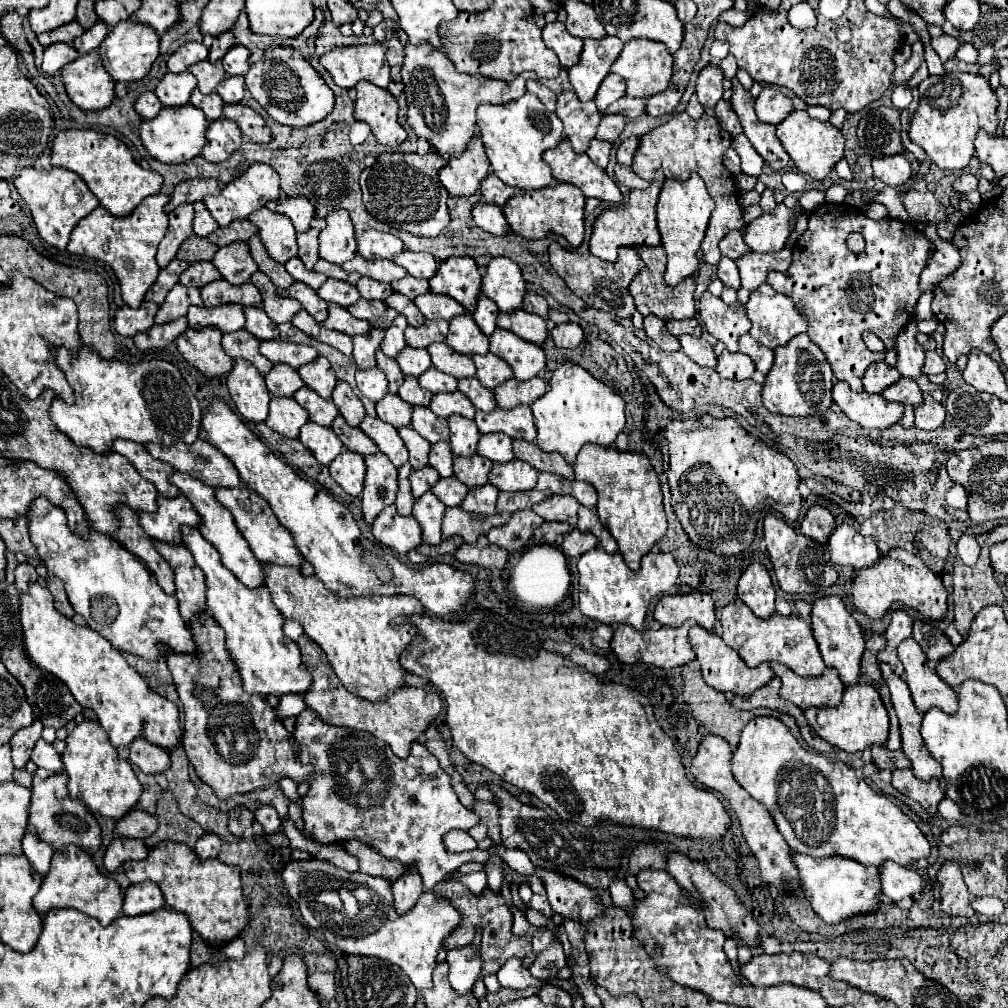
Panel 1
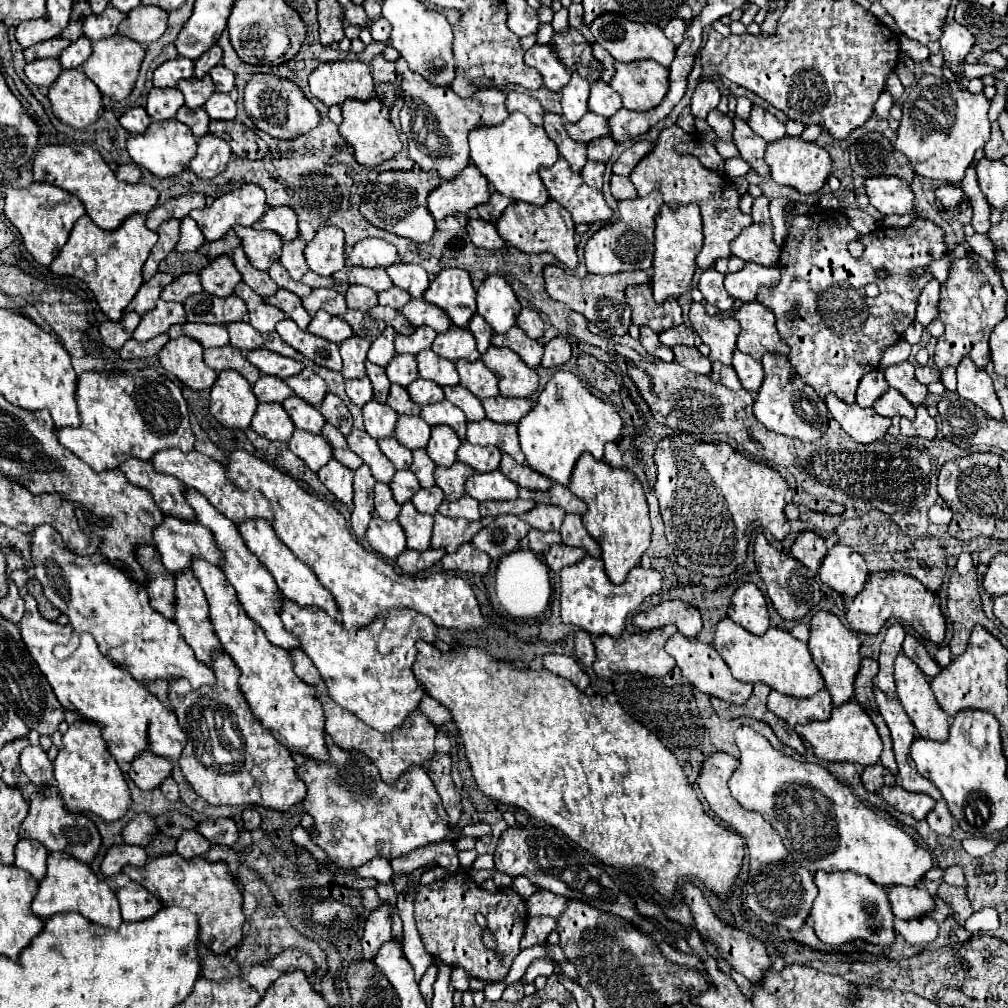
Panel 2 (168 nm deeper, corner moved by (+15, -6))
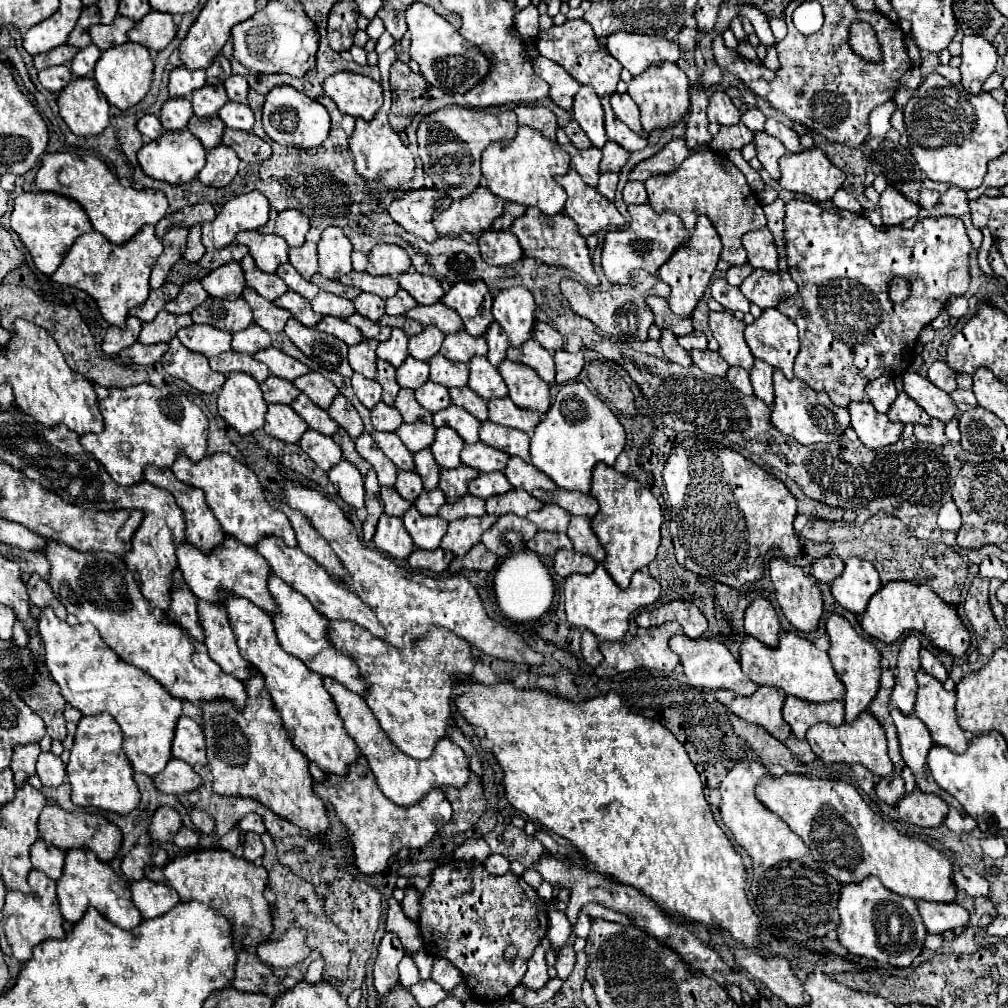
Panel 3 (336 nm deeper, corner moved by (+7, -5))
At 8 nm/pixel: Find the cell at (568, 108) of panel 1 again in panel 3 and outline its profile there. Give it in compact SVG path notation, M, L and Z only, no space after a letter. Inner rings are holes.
M558 129L558 145L566 149L566 153L570 155L570 167L578 171L578 175L584 179L586 185L590 187L596 187L598 185L598 177L600 177L600 171L598 171L598 163L602 159L602 151L600 149L576 149L570 139L566 137L564 129Z

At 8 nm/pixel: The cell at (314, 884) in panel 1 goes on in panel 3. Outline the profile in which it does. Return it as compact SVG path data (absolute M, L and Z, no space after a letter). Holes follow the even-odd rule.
M400 961L400 983L404 987L410 987L414 983L418 983L418 967L414 965L414 961Z

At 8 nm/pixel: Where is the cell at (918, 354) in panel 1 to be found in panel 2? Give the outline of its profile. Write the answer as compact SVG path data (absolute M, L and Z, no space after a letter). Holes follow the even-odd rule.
M910 360L886 368L884 376L886 376L886 380L892 388L896 388L900 394L906 396L908 402L912 402L912 406L922 406L924 404L924 398L926 398L928 390L926 390L924 384L920 384L916 380L914 366L912 366Z

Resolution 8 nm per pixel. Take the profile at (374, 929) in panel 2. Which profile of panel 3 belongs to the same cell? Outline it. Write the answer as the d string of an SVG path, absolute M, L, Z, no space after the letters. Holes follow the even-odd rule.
M384 933L378 959L374 963L374 987L378 995L384 995L398 983L398 963L404 957L404 949L394 933Z

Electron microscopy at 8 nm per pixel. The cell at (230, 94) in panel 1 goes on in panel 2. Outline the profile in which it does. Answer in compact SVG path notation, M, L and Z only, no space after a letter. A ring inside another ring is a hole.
M214 92L212 98L204 104L204 108L212 120L234 120L236 116L236 104L230 94Z

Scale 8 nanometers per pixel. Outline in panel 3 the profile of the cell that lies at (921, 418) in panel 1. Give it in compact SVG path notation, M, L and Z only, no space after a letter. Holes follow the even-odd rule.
M932 419L930 425L914 425L914 437L918 441L926 441L934 445L948 443L948 437L944 435L944 421L938 419Z

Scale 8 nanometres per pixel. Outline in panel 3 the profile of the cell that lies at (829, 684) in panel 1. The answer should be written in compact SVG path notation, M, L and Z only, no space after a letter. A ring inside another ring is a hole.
M786 697L784 709L782 709L784 721L790 725L792 733L798 741L806 737L808 727L816 723L830 723L834 727L840 727L844 723L844 703L832 701L832 703L810 703L802 701L798 697Z

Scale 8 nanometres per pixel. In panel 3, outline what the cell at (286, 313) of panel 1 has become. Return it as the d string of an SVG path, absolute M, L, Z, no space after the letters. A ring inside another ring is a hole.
M246 287L244 293L242 293L244 301L250 305L252 313L254 313L254 323L260 325L262 329L266 329L268 333L274 333L274 331L282 331L286 321L292 317L286 309L280 309L276 307L272 301L266 301L264 297L260 297L254 289Z

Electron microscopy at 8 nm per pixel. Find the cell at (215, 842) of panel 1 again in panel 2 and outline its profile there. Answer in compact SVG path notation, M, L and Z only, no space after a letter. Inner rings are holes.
M184 832L180 838L178 838L178 844L176 844L176 852L190 860L190 858L196 858L196 856L204 856L208 850L210 850L210 842L200 834L200 832Z

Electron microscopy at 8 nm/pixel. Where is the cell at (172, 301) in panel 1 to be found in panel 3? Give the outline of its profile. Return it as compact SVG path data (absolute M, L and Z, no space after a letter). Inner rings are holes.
M160 311L154 321L144 323L138 341L144 345L154 345L154 343L168 343L178 329L192 325L190 315L172 315L166 311Z

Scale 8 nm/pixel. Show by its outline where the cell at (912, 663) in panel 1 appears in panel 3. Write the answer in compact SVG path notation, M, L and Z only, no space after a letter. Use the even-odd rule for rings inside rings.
M920 671L918 697L914 715L928 725L936 745L948 747L954 753L964 753L968 749L968 737L956 723L956 697L948 693L940 681L932 675Z

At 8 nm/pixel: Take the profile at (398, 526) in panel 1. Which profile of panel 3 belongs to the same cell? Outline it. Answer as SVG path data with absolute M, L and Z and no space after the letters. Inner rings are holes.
M390 515L380 517L378 529L376 529L376 535L372 541L378 551L382 551L394 559L406 559L414 551L412 539L408 537L404 523L398 517L390 517Z

